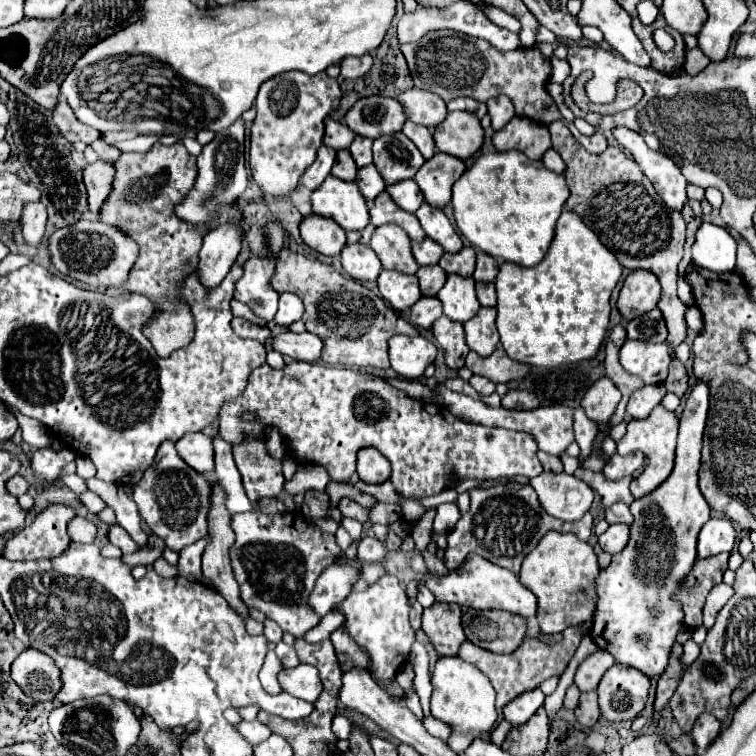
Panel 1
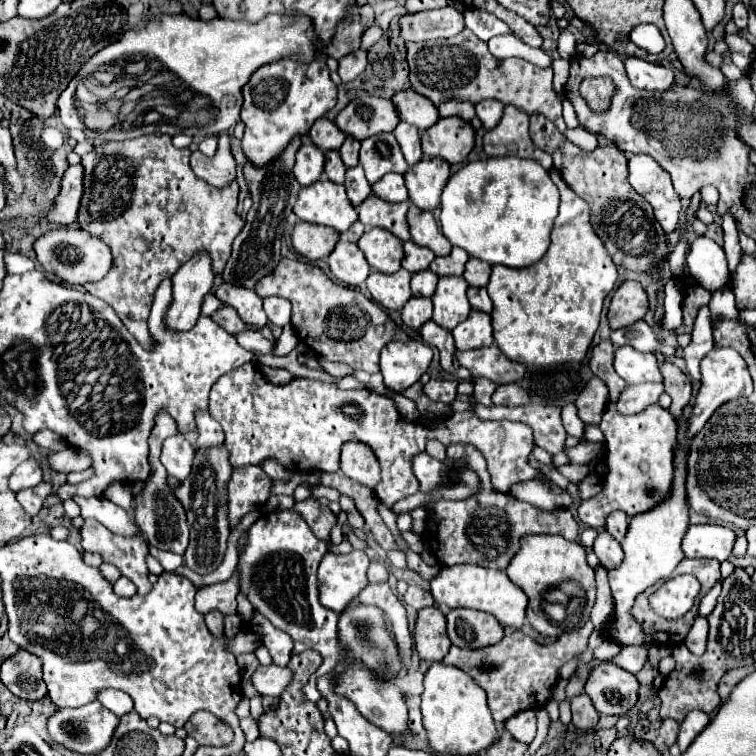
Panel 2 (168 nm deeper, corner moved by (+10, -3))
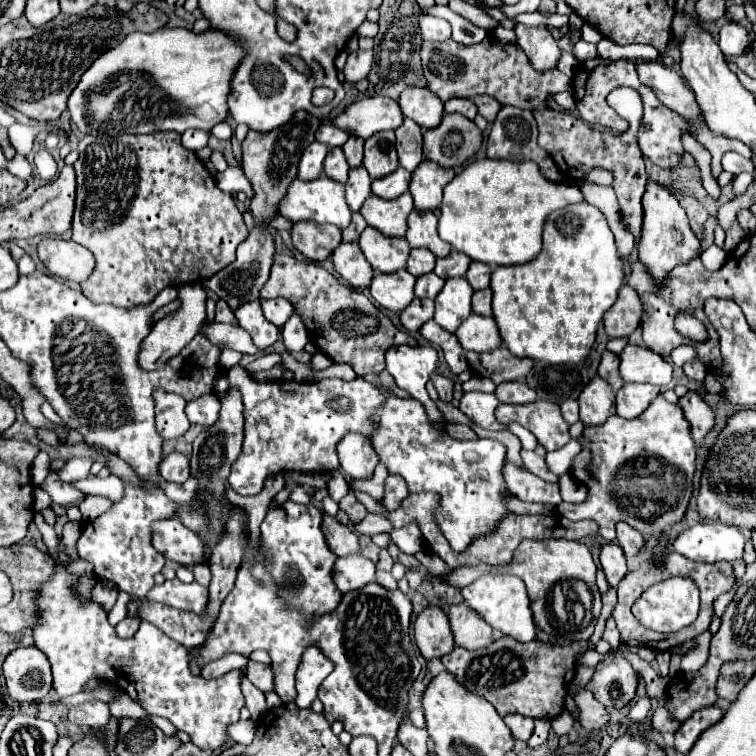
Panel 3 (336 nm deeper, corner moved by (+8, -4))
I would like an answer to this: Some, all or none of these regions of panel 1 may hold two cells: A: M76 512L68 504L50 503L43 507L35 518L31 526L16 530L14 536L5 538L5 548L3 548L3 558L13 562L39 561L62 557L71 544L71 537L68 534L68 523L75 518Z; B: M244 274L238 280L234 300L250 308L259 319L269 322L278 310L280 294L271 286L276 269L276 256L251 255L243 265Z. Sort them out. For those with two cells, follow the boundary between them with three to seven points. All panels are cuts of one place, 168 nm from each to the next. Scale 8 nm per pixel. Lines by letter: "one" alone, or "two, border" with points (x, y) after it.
A: one
B: one

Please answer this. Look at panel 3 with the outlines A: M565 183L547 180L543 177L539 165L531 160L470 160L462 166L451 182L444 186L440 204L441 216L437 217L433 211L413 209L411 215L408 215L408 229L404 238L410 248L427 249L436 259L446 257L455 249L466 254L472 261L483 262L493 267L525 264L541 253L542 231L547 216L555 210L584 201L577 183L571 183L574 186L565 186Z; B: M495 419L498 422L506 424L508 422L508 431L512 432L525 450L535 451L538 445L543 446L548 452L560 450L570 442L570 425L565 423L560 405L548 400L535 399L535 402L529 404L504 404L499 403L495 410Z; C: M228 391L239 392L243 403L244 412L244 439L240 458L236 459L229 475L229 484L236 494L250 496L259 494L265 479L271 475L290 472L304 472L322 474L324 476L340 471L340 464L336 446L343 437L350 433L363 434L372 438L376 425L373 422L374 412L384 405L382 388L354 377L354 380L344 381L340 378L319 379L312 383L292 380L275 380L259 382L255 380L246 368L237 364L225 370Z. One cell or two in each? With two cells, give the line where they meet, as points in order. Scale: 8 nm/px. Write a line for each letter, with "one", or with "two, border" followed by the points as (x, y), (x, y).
A: two, border (438, 217), (437, 233), (452, 248)
B: two, border (508, 422), (517, 422), (522, 425), (536, 437), (539, 444)
C: one

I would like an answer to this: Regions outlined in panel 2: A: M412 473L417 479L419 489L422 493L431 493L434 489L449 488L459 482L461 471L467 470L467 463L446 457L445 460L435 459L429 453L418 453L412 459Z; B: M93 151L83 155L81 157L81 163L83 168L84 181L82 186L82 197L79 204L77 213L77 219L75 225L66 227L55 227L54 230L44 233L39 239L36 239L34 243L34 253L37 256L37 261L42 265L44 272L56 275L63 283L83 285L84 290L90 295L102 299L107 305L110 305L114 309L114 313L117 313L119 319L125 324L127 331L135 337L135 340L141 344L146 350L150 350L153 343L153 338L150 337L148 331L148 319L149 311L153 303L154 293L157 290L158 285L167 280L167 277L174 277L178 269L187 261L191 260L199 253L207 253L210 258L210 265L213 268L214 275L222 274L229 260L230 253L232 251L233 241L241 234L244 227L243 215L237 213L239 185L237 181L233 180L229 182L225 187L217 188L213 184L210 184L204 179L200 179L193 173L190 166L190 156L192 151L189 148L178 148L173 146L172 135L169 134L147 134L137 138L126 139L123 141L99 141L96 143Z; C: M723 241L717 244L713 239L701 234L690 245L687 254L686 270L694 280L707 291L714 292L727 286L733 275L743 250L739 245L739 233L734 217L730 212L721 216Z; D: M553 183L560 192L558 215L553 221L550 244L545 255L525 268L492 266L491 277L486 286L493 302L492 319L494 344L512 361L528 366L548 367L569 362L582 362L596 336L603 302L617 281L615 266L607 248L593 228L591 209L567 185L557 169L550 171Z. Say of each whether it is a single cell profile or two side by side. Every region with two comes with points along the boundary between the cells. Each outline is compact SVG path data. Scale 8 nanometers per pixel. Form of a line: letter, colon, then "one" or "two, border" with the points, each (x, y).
A: one
B: two, border (75, 225), (99, 239), (109, 250), (112, 261), (99, 280), (88, 282), (84, 286)
C: two, border (722, 245), (726, 260), (729, 275)
D: one

